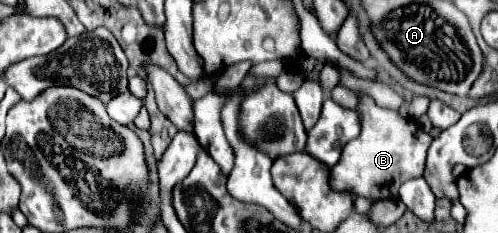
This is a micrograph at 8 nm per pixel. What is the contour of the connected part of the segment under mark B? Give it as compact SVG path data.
M356 92L360 98L358 114L360 114L360 134L358 138L350 140L344 150L342 158L330 170L330 184L334 190L350 190L354 196L368 196L374 200L394 198L398 196L398 188L402 182L422 176L426 152L432 142L432 136L418 138L420 126L412 118L404 118L398 110L380 108L372 96L366 92Z

